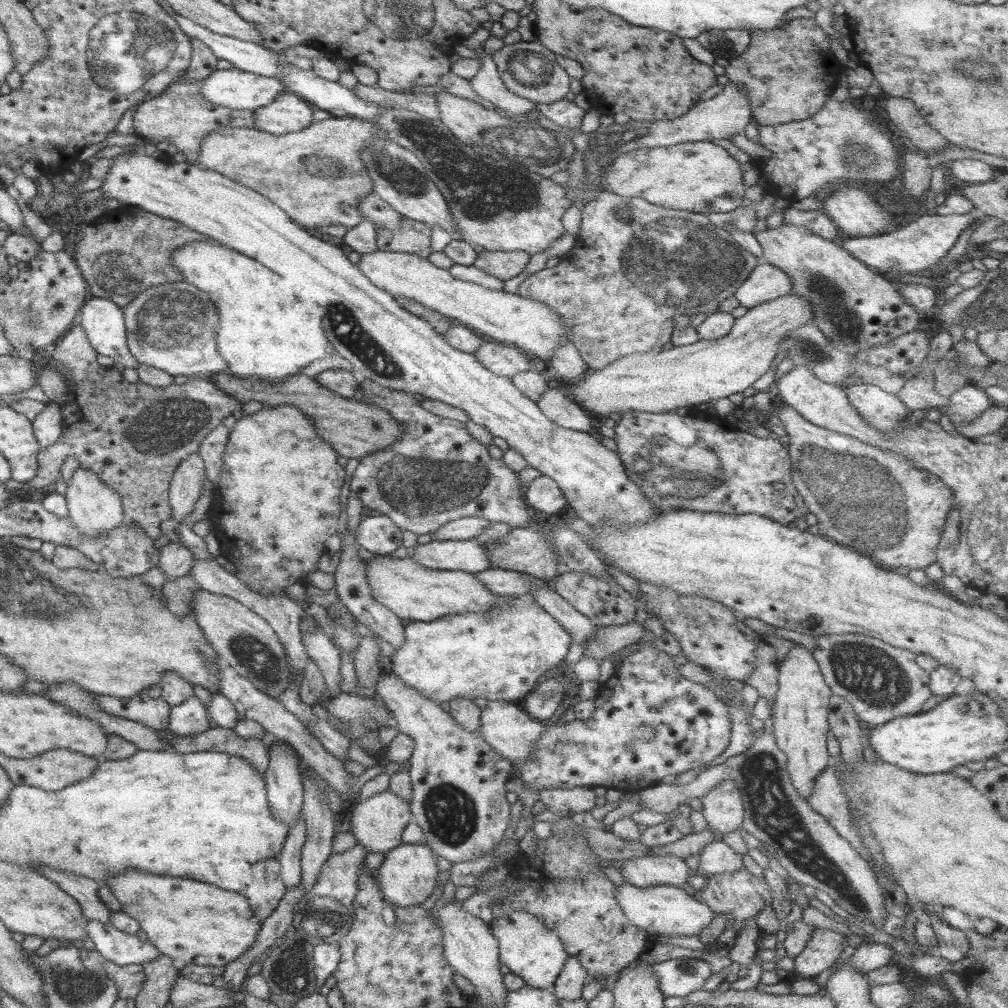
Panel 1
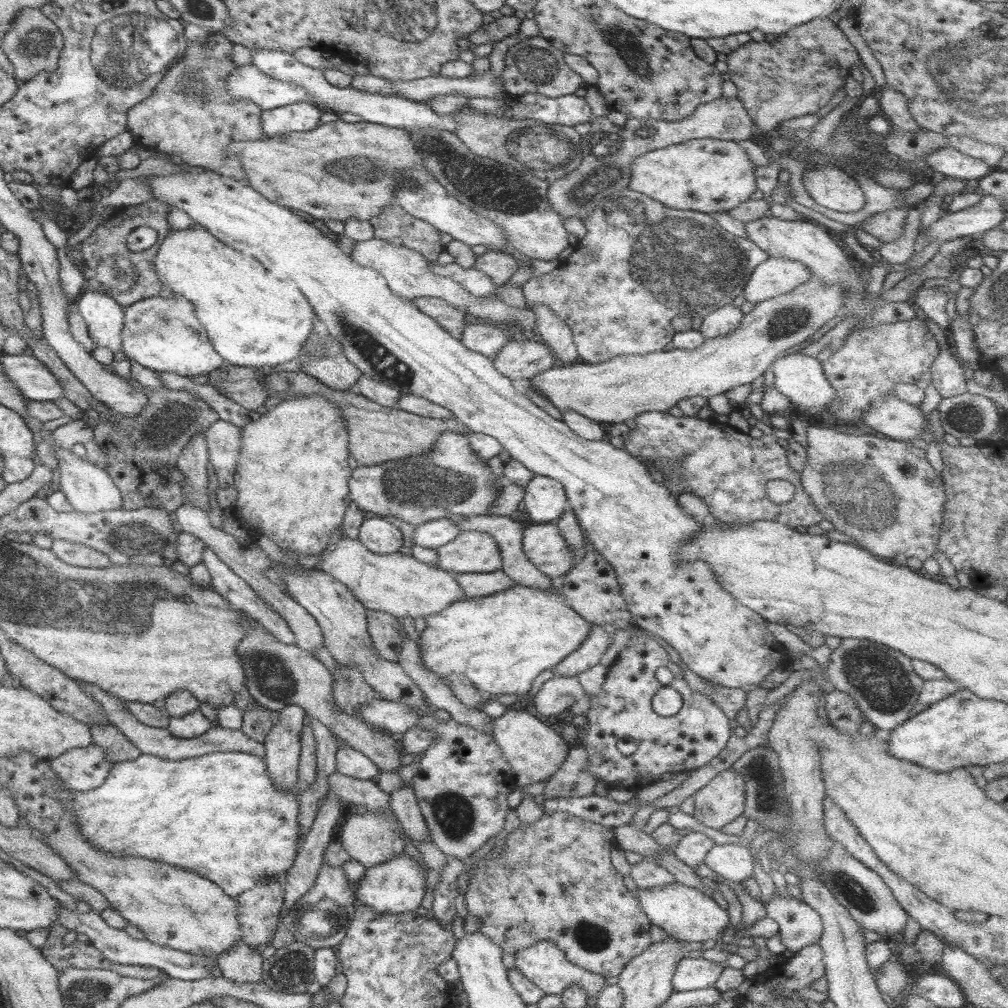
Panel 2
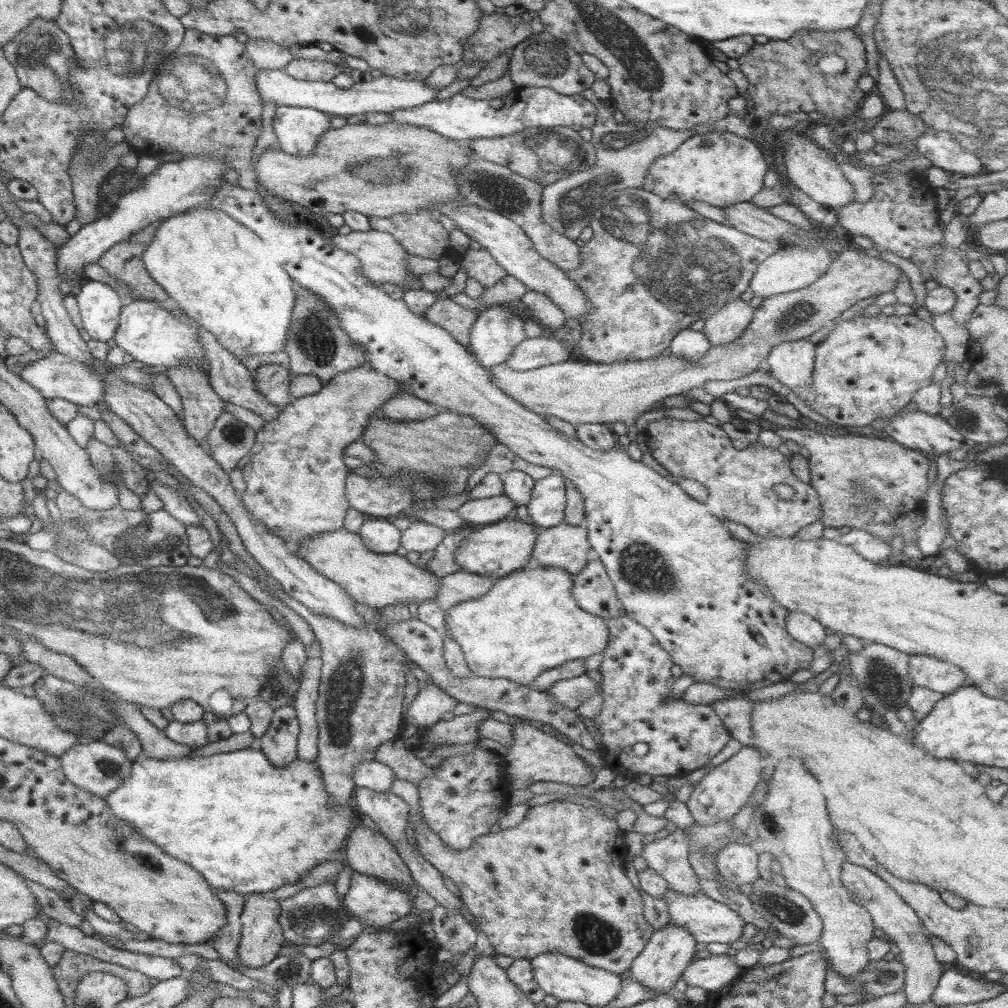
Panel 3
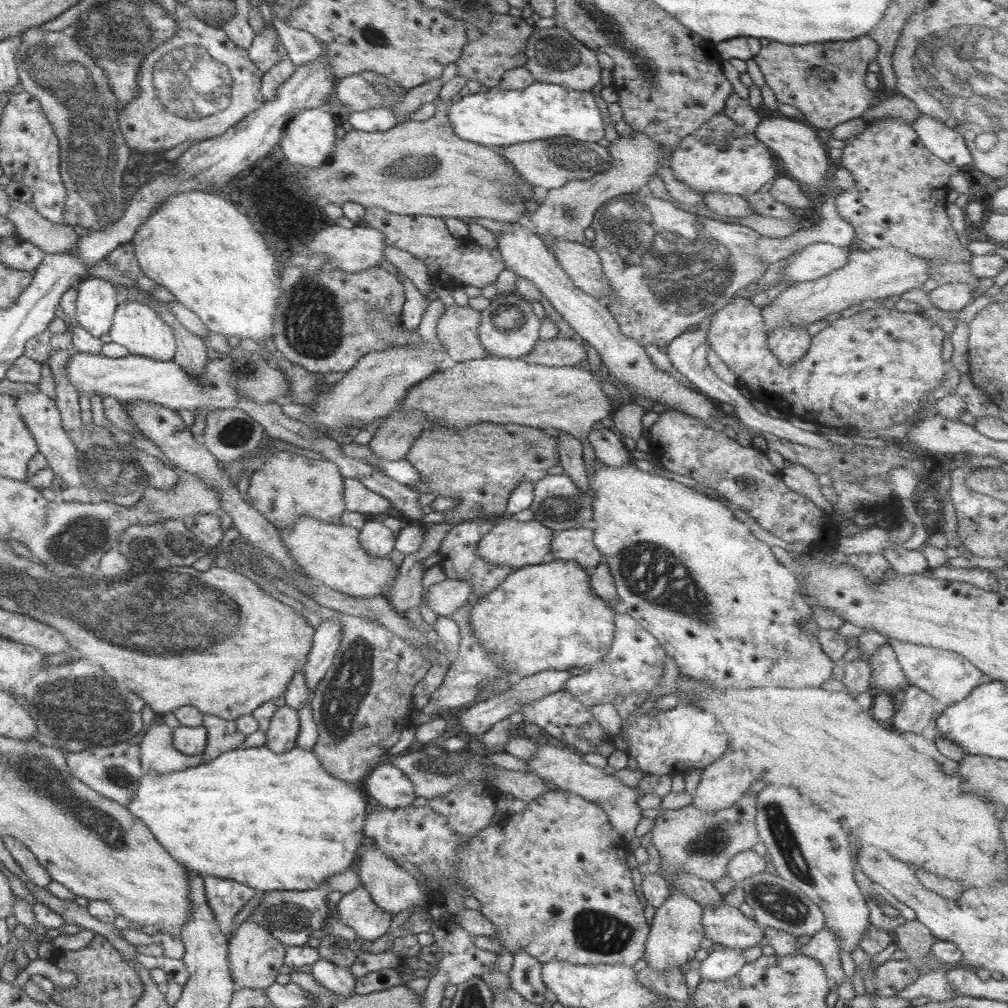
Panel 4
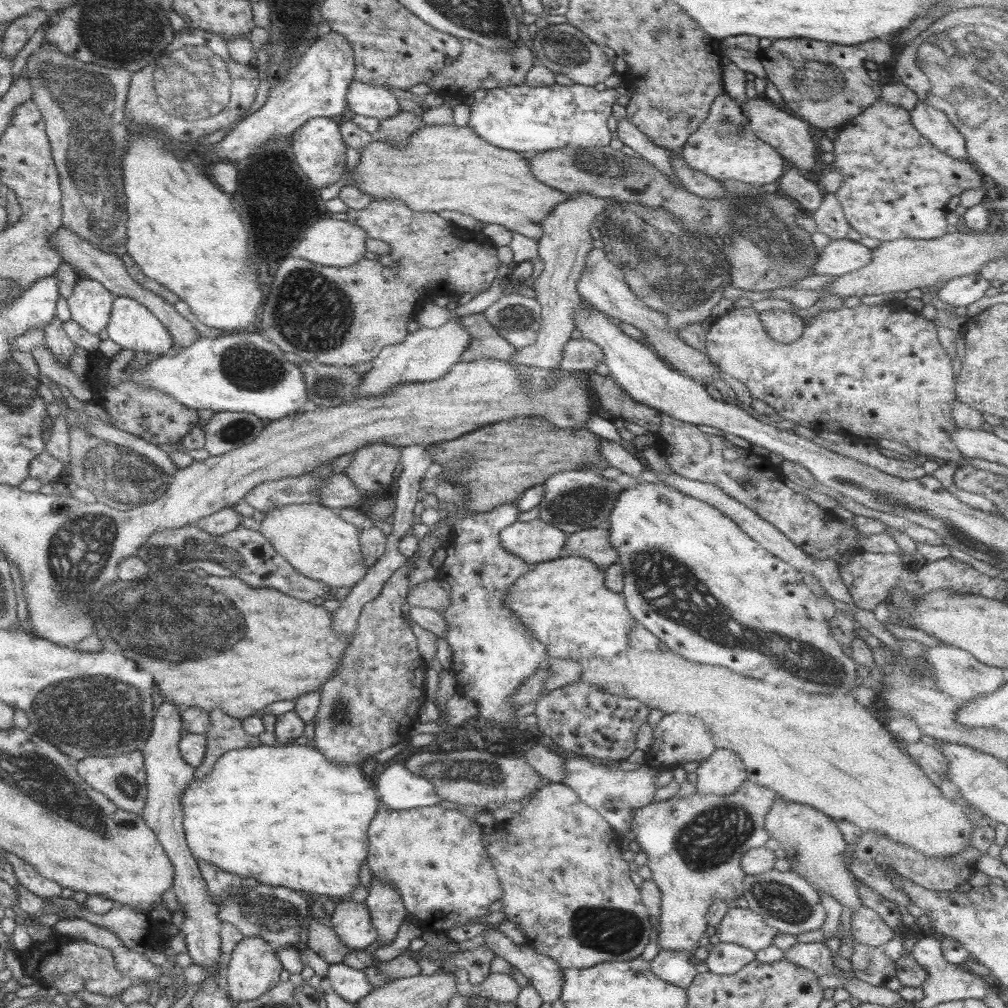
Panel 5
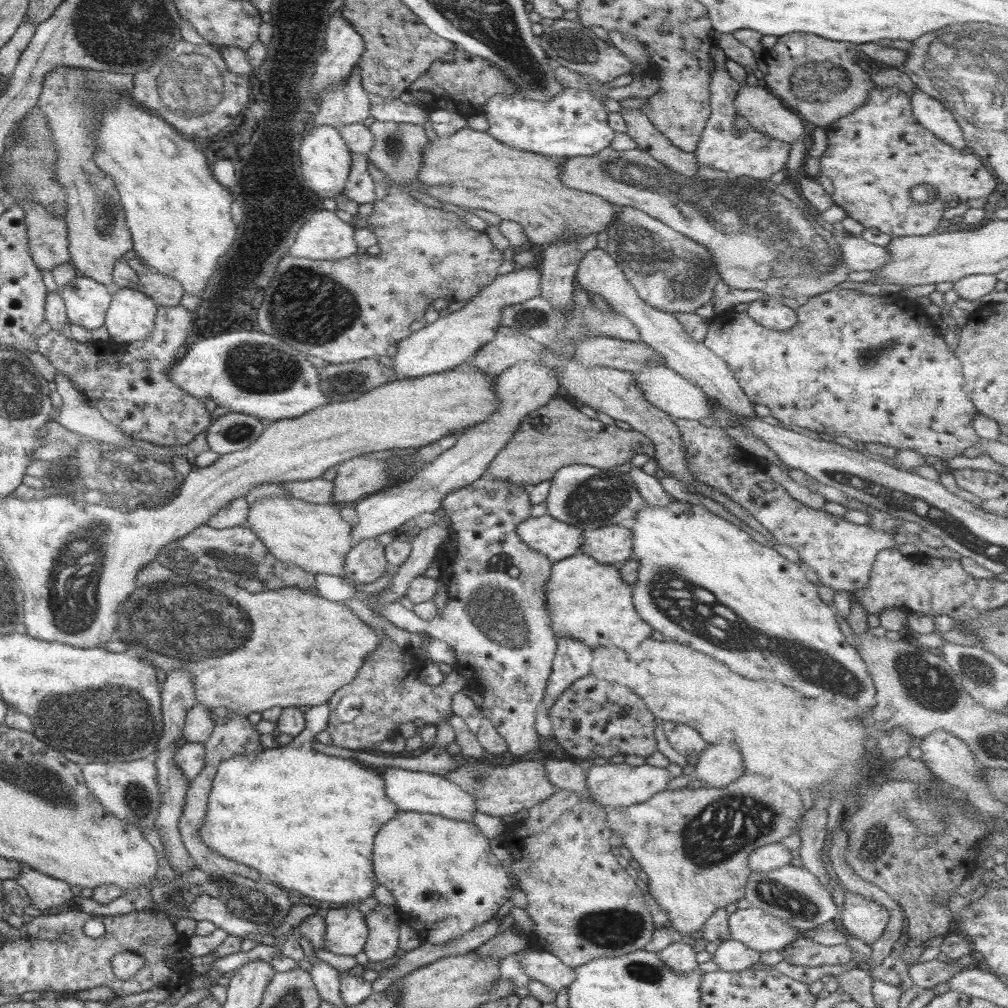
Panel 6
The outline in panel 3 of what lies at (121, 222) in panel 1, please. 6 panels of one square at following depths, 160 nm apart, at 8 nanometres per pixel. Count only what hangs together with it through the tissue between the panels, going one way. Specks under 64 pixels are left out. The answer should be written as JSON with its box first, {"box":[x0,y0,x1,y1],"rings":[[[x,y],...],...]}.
{"box":[97,220,170,301],"rings":[[[157,220],[128,240],[113,244],[97,261],[108,274],[130,288],[135,300],[170,301],[169,294],[148,274],[142,261],[142,255],[162,221]]]}

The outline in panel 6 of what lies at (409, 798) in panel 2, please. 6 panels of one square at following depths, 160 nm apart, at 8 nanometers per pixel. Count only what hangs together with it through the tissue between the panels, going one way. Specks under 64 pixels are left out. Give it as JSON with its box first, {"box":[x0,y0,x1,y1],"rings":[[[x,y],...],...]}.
{"box":[503,789,655,969],"rings":[[[557,789],[557,791],[547,798],[535,804],[532,808],[528,809],[528,819],[524,821],[521,828],[512,827],[512,829],[505,831],[506,839],[503,843],[504,847],[510,853],[512,863],[510,866],[514,872],[514,878],[518,880],[518,886],[525,892],[525,896],[528,900],[528,907],[526,912],[528,916],[536,924],[536,929],[528,934],[529,945],[528,947],[534,951],[544,951],[554,954],[562,964],[566,964],[568,968],[576,969],[582,964],[588,964],[591,960],[602,958],[615,958],[618,956],[625,956],[630,952],[636,952],[644,949],[650,942],[655,931],[652,915],[648,910],[644,892],[638,888],[635,879],[630,877],[626,873],[626,869],[618,864],[618,854],[614,846],[610,845],[610,836],[612,836],[612,830],[608,828],[607,814],[598,802],[591,800],[585,800],[581,796],[578,796],[575,792],[569,790]]]}

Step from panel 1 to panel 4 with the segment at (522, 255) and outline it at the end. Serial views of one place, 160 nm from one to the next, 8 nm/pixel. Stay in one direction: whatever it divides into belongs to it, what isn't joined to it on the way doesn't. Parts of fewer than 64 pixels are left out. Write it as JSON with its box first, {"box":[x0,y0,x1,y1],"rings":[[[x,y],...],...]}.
{"box":[361,207,506,289],"rings":[[[370,207],[365,210],[361,225],[381,231],[388,245],[408,251],[422,260],[426,264],[428,276],[438,276],[442,282],[454,281],[482,289],[494,283],[498,275],[506,269],[498,248],[482,248],[469,235],[454,238],[444,219],[440,217],[397,215],[380,207]]]}

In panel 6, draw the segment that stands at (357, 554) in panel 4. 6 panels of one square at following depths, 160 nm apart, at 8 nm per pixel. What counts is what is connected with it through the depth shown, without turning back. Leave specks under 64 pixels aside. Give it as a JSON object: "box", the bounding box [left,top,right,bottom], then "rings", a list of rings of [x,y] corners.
{"box":[247,495,354,580],"rings":[[[291,495],[288,498],[262,498],[249,504],[247,526],[278,560],[295,564],[315,575],[332,575],[347,580],[345,556],[354,544],[352,527],[342,519],[339,505],[311,504]]]}

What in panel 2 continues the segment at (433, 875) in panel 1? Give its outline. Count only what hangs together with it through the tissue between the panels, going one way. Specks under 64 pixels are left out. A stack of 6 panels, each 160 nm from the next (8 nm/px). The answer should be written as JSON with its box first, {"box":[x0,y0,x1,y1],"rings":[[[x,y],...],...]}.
{"box":[354,854,428,914],"rings":[[[405,854],[368,867],[365,875],[354,884],[356,903],[365,904],[376,912],[388,914],[415,911],[427,892],[425,887],[428,870],[424,862],[416,862]]]}

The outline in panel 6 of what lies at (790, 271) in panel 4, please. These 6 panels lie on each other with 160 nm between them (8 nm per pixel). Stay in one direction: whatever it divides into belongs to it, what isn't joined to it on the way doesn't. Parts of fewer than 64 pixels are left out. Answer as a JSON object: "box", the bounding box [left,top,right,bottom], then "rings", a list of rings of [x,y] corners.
{"box":[840,235,890,272],"rings":[[[852,235],[842,238],[840,246],[842,264],[848,272],[878,271],[890,261],[889,250],[866,241],[862,236]]]}

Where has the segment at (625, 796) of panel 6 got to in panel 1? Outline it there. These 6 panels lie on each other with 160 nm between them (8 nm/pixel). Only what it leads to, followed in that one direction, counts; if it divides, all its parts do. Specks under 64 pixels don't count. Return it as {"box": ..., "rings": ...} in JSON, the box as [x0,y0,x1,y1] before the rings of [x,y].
{"box":[479,700,545,768],"rings":[[[490,700],[488,707],[481,710],[481,725],[479,731],[487,744],[490,744],[498,754],[509,760],[515,768],[529,759],[533,752],[534,743],[542,737],[545,725],[533,719],[522,707],[517,707],[504,700]]]}

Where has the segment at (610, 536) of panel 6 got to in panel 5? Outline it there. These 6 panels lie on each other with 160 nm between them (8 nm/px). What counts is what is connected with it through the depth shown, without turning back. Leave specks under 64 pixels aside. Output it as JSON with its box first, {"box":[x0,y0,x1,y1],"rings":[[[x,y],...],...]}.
{"box":[561,529,619,569],"rings":[[[587,529],[567,534],[561,557],[579,556],[590,560],[599,569],[618,562],[619,556],[608,540],[608,529]]]}

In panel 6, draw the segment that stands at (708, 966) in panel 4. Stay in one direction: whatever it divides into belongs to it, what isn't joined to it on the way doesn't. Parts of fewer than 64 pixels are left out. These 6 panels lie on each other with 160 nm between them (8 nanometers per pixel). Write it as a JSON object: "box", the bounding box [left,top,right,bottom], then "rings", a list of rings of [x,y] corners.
{"box":[712,939,760,972],"rings":[[[731,939],[718,945],[718,950],[713,954],[712,962],[722,972],[741,972],[757,964],[760,955],[757,951]]]}

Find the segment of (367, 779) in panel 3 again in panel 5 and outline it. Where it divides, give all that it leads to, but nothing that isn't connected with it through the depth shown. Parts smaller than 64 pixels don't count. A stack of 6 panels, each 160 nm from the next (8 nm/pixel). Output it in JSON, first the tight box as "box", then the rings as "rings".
{"box":[374,762,444,810],"rings":[[[395,762],[378,776],[374,787],[381,802],[394,810],[436,806],[444,801],[428,779],[412,774],[404,764]]]}

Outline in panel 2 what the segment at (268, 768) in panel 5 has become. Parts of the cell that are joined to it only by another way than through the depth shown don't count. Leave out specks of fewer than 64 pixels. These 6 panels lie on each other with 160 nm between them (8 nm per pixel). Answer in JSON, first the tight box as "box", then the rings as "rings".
{"box":[59,752,301,898],"rings":[[[211,752],[194,758],[182,760],[168,760],[160,756],[152,756],[150,754],[141,754],[136,760],[122,761],[113,763],[111,771],[108,773],[106,780],[102,786],[92,788],[90,790],[70,790],[64,789],[59,791],[59,801],[65,809],[68,809],[76,819],[80,820],[80,830],[87,841],[90,841],[96,848],[104,852],[114,852],[114,856],[118,856],[118,852],[126,852],[130,856],[142,856],[142,858],[150,858],[150,860],[158,860],[158,862],[166,862],[170,866],[178,866],[178,868],[186,868],[188,872],[200,874],[212,882],[216,882],[222,890],[233,898],[246,890],[250,890],[257,885],[259,880],[266,876],[278,876],[282,879],[286,872],[291,869],[295,856],[297,855],[297,846],[299,846],[299,838],[301,837],[301,828],[299,823],[299,802],[297,801],[296,791],[280,790],[273,780],[268,776],[265,760],[259,756],[247,752]]]}

